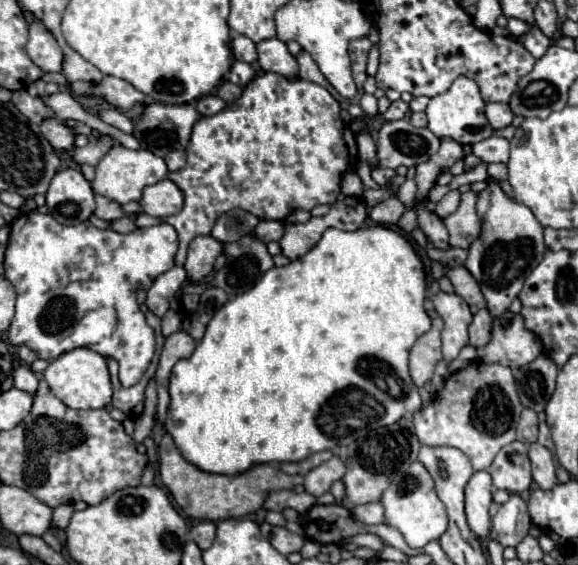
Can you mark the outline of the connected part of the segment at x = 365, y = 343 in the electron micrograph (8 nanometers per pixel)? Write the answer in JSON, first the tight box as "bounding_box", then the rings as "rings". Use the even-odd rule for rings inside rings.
{"bounding_box":[166,225,430,475],"rings":[[[372,225],[362,227],[356,231],[340,231],[340,229],[326,229],[322,239],[314,245],[310,253],[300,259],[290,261],[284,267],[274,267],[266,271],[258,285],[250,291],[234,297],[228,301],[214,319],[210,319],[206,333],[200,345],[194,349],[192,357],[182,359],[174,365],[170,377],[170,413],[166,417],[166,431],[174,435],[178,449],[190,463],[198,469],[208,473],[222,473],[222,475],[236,475],[246,471],[254,463],[272,463],[272,461],[302,461],[312,453],[334,449],[338,445],[352,443],[354,439],[366,437],[372,429],[386,427],[402,419],[406,413],[414,413],[420,407],[420,393],[414,387],[414,381],[408,373],[408,353],[410,347],[416,343],[420,335],[430,331],[430,317],[426,315],[424,301],[426,301],[426,273],[424,263],[420,261],[412,243],[398,231]]]}

